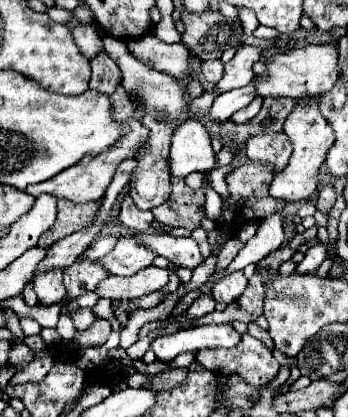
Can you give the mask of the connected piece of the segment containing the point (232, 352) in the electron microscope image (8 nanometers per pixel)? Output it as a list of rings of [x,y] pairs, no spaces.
[[[243,335],[237,347],[202,349],[196,353],[195,359],[213,373],[241,373],[251,385],[267,383],[281,367],[269,349],[251,335]]]

